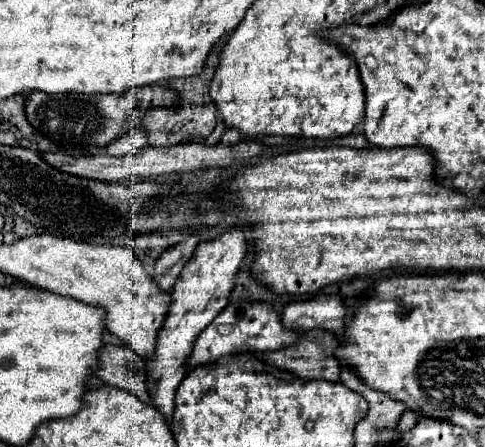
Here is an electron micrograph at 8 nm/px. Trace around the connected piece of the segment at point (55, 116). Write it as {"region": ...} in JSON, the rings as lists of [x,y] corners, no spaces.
{"region":[[[147,87],[133,89],[123,95],[47,95],[29,93],[27,97],[27,119],[29,123],[47,139],[51,139],[63,153],[69,155],[89,155],[95,149],[103,149],[113,139],[137,129],[145,113],[153,107],[175,107],[179,103],[177,91],[169,87]]]}

